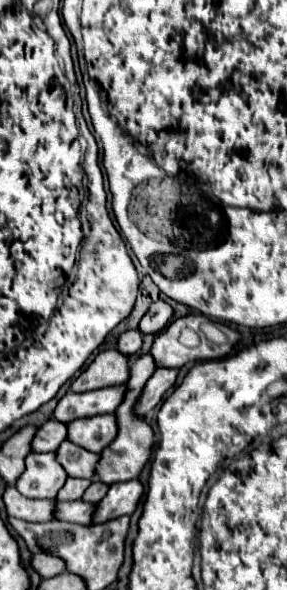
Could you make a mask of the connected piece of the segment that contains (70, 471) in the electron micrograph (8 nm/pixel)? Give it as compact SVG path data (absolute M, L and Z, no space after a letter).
M63 441L57 449L57 461L69 477L91 479L91 467L95 467L95 455L91 455L91 451L83 451L81 447Z

